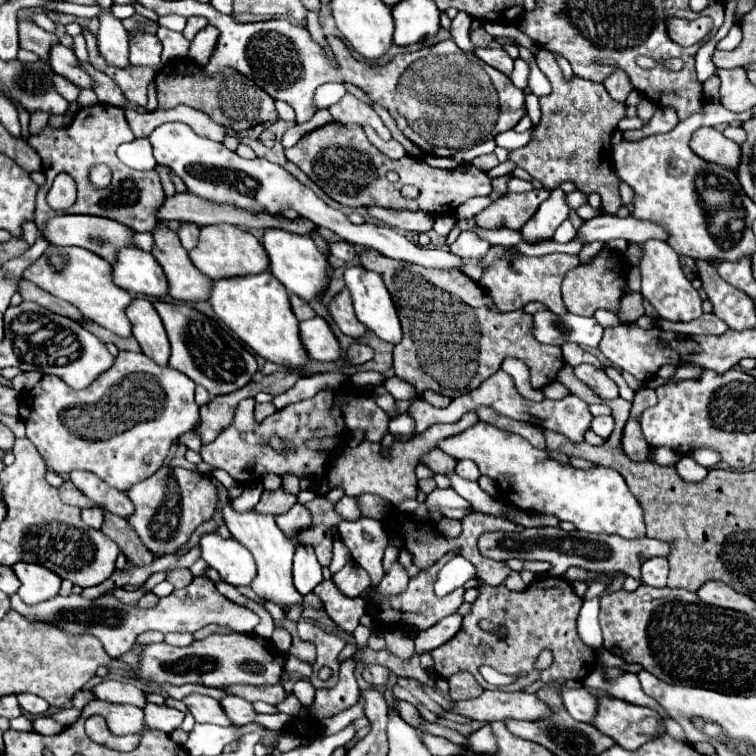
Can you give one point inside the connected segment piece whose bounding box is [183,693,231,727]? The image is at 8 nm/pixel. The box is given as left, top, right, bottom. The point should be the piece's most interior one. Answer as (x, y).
(205, 709)

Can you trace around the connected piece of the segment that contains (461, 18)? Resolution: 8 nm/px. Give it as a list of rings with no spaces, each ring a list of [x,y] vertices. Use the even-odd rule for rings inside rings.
[[[457,13],[457,17],[451,21],[451,27],[449,27],[453,41],[465,53],[473,53],[473,49],[475,49],[469,39],[469,27],[471,27],[471,17],[467,13]]]

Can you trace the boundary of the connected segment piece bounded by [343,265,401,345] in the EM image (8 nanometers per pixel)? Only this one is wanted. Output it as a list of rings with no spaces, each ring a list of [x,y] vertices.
[[[357,265],[357,267],[347,267],[343,279],[345,279],[345,285],[347,285],[349,293],[351,293],[353,309],[355,309],[357,319],[359,319],[371,333],[375,333],[379,339],[397,345],[397,343],[401,341],[401,325],[399,325],[399,317],[397,317],[395,305],[393,305],[393,301],[391,301],[391,295],[387,293],[387,289],[385,289],[385,285],[383,285],[383,279],[381,279],[377,273],[363,269],[361,265]]]

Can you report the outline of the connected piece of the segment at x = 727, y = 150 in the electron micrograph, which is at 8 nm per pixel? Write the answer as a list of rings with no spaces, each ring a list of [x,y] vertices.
[[[713,127],[697,129],[689,141],[689,147],[705,161],[715,161],[731,169],[737,169],[739,165],[739,157],[741,157],[739,145],[735,145],[733,141],[727,141],[727,137],[723,137],[723,133]]]

